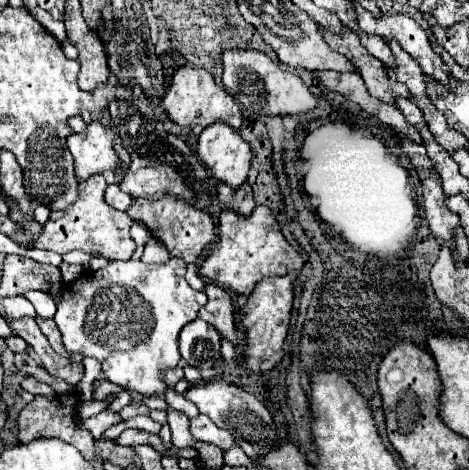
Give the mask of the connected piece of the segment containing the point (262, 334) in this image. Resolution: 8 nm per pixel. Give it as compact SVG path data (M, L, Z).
M292 274L268 276L256 284L246 304L240 308L242 326L246 328L246 336L248 336L244 366L248 366L254 372L272 370L284 356L282 346L288 334L288 324L290 324L290 312L292 312L292 302L294 302L294 282L296 278Z

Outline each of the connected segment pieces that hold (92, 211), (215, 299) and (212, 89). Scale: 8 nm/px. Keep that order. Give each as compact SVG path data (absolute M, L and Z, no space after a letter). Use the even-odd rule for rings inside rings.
M94 174L88 182L80 182L80 196L72 208L62 212L50 212L48 222L42 228L42 234L32 240L34 248L52 250L66 254L70 250L84 250L92 256L106 256L112 260L130 260L136 248L136 242L130 238L132 218L126 212L116 212L104 202L106 180L102 174Z
M206 284L206 294L208 294L208 304L200 308L200 318L208 324L212 324L222 338L240 344L238 342L238 330L236 330L236 320L234 320L234 300L232 294L226 288L220 288L216 284Z
M168 50L166 54L162 54L160 60L164 64L166 80L170 80L172 74L174 74L172 84L170 84L170 88L168 88L168 92L166 92L164 100L162 100L162 108L168 112L168 116L170 116L172 122L176 122L180 126L192 128L196 124L208 126L208 124L212 124L216 120L222 120L222 122L230 124L232 128L240 128L240 124L242 124L242 112L240 112L236 100L224 88L216 86L214 74L210 70L206 70L206 68L194 68L190 64L180 66L184 62L184 58L180 56L180 52L174 52L174 50ZM174 68L176 68L176 72L174 72Z

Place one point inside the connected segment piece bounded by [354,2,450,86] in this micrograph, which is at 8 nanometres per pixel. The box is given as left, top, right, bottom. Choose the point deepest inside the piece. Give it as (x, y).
(406, 31)

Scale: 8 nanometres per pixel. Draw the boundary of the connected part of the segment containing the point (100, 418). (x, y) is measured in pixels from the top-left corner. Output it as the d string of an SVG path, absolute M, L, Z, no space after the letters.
M102 410L100 414L90 416L88 420L82 420L82 422L80 422L80 428L88 430L88 432L98 440L106 428L110 428L112 424L118 424L120 420L122 420L122 418L120 418L120 414L110 412L110 410Z

